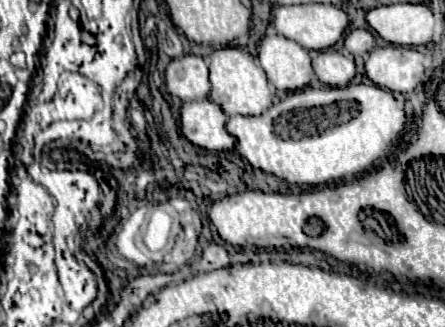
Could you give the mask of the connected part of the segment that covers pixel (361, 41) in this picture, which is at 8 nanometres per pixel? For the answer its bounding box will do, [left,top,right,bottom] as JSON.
[344,34,374,54]

